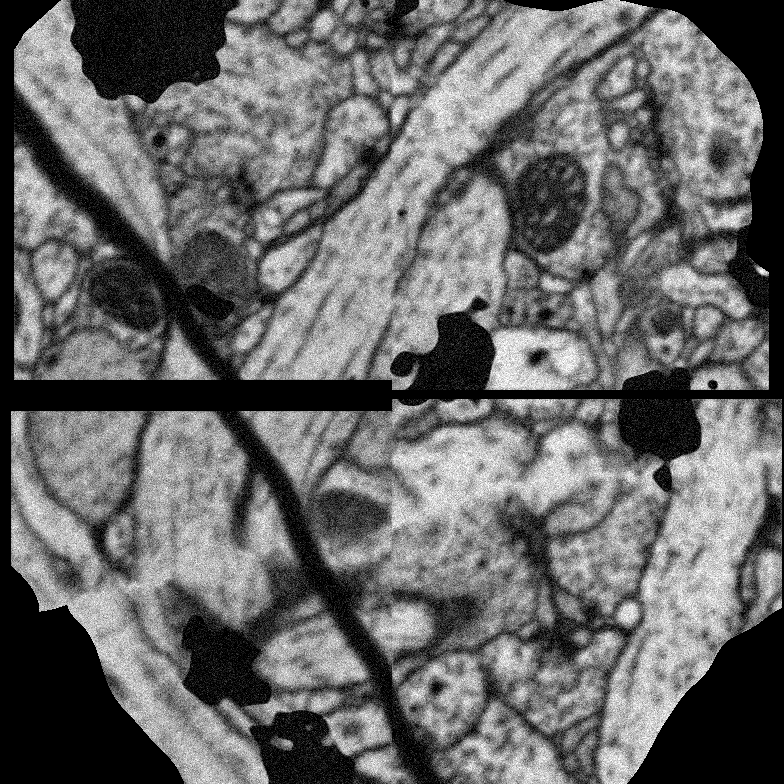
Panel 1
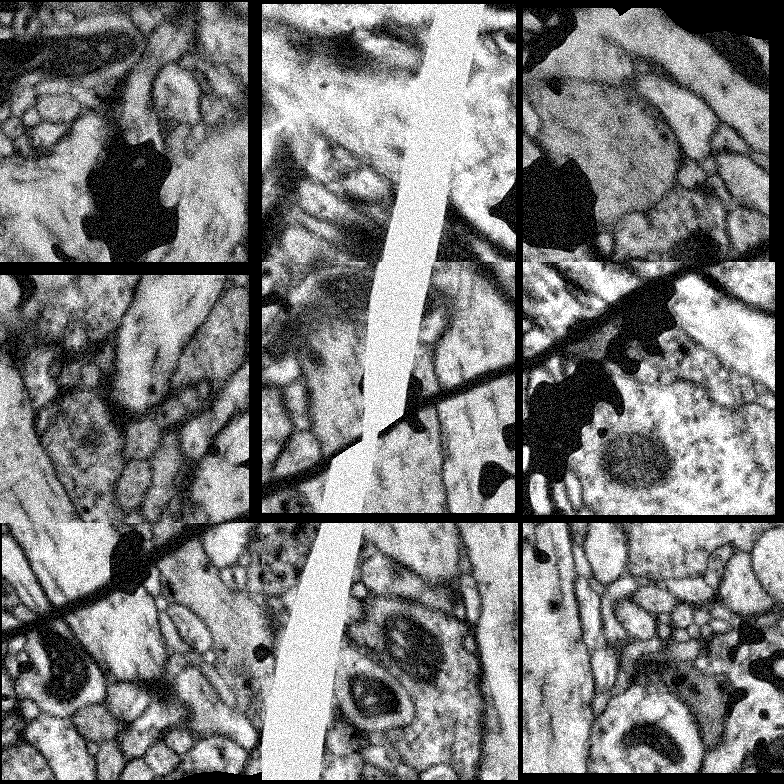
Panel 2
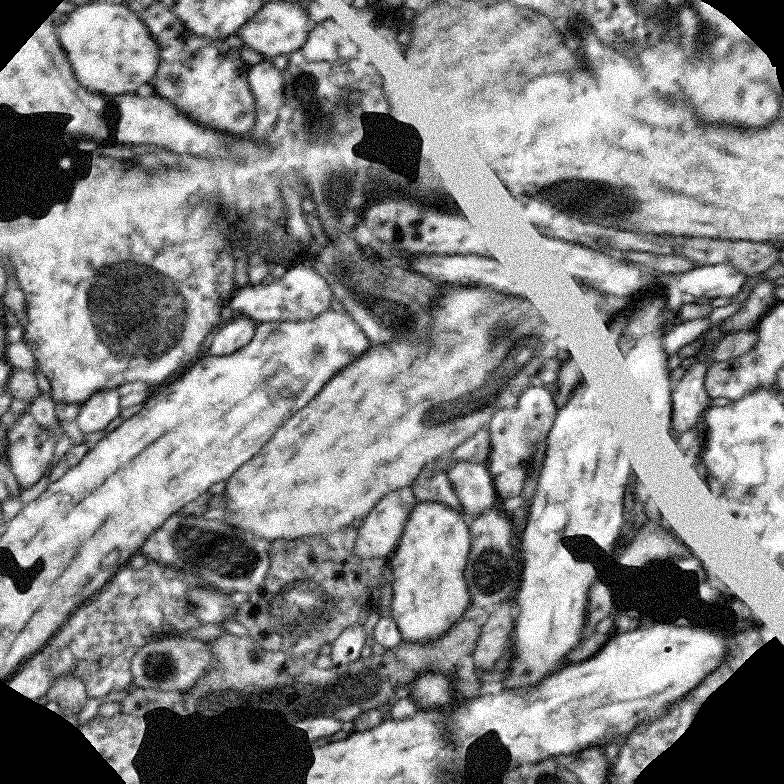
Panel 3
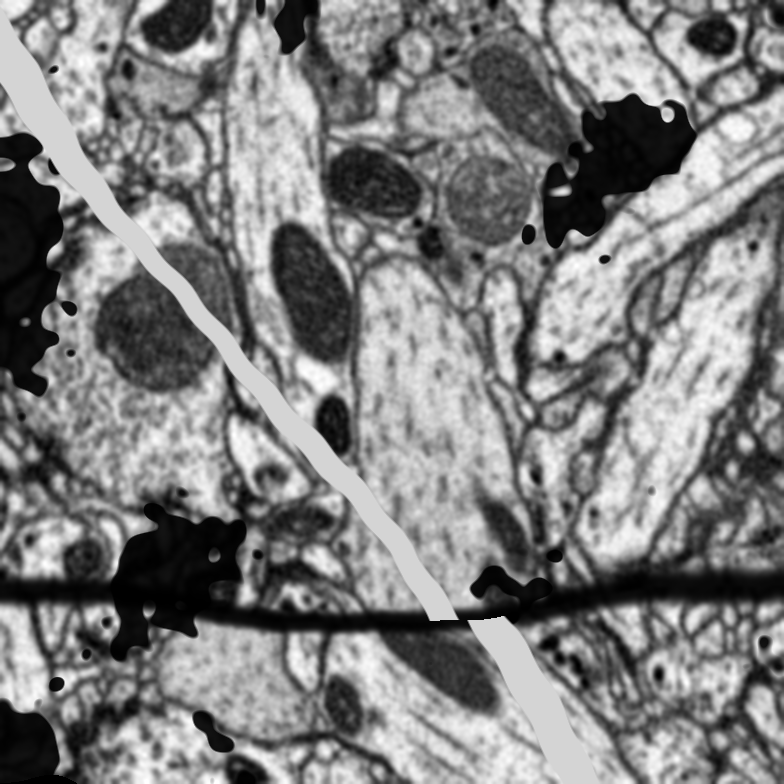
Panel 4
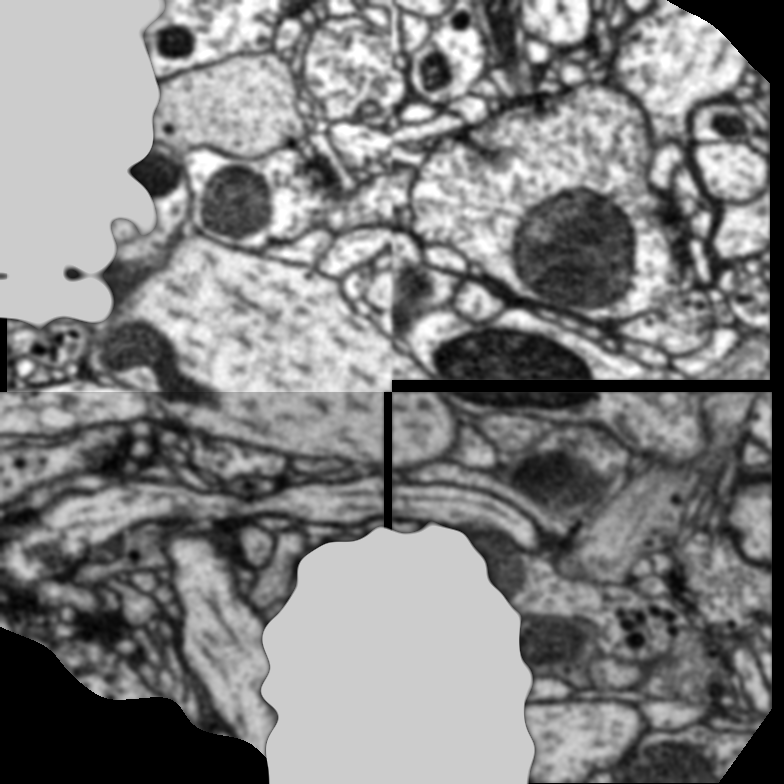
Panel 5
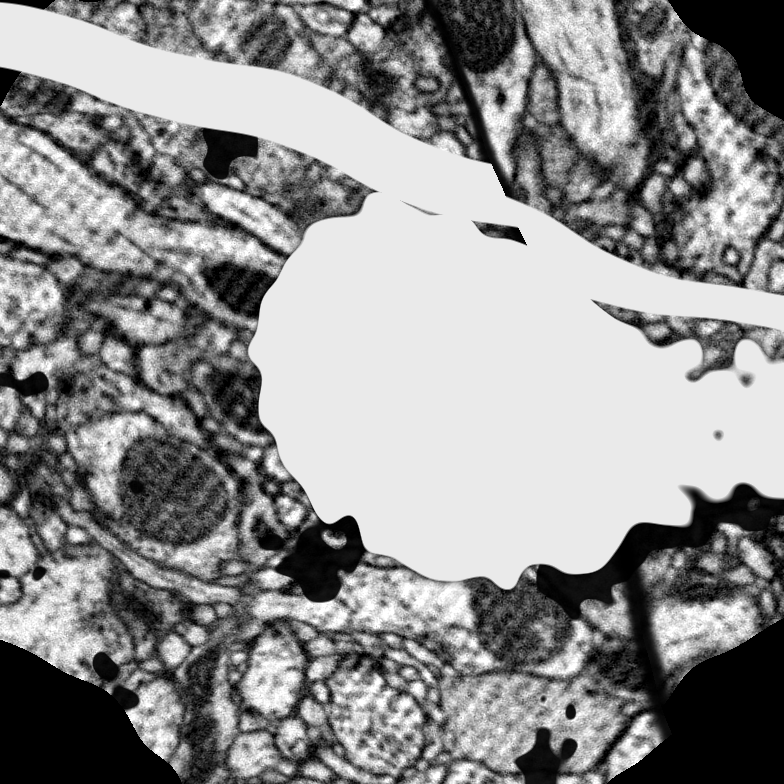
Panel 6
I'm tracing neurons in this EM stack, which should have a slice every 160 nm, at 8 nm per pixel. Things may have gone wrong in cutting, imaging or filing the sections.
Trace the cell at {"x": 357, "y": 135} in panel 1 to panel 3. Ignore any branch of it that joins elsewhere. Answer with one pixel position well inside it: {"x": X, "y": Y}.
{"x": 98, "y": 413}

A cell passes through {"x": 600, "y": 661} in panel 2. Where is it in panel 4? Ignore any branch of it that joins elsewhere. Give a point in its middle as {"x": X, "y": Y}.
{"x": 181, "y": 153}

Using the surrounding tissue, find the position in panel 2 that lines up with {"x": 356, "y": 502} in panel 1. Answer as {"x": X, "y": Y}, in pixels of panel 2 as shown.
{"x": 325, "y": 315}

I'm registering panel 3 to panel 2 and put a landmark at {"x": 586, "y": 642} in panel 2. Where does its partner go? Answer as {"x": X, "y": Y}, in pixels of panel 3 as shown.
{"x": 49, "y": 484}

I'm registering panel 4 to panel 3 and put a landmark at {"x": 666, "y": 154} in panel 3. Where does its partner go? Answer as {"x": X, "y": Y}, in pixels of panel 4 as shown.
{"x": 432, "y": 723}

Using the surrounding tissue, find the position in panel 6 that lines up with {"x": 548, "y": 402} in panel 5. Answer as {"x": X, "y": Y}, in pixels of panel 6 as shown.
{"x": 230, "y": 361}

